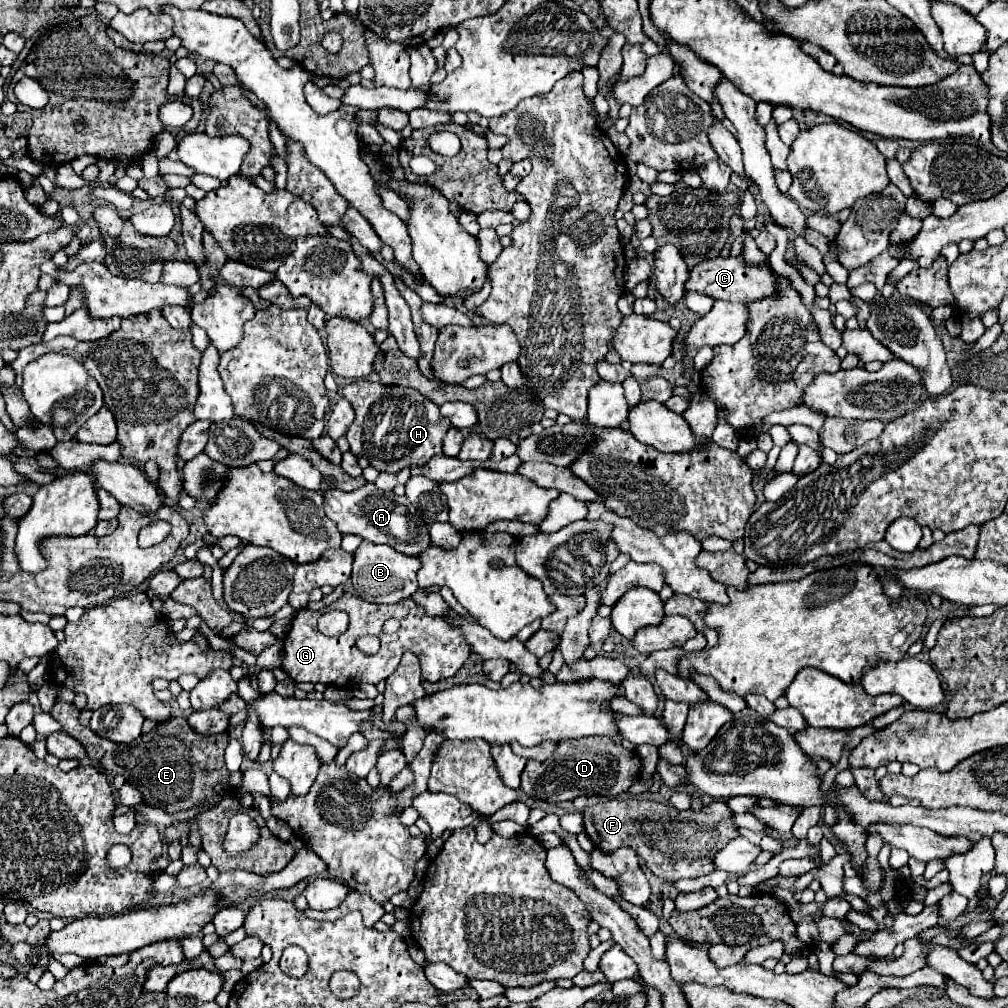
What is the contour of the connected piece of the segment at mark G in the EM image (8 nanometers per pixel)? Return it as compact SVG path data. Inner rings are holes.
M344 593L338 601L328 605L328 611L338 609L350 615L348 629L338 637L322 635L316 627L316 619L324 613L300 609L292 619L292 629L284 639L284 659L282 671L290 675L296 683L332 683L338 687L356 687L360 683L380 683L398 667L398 661L404 651L412 651L420 657L420 667L424 675L430 675L430 681L452 677L468 659L470 647L466 639L454 627L448 627L440 617L428 617L412 599L402 599L394 605L374 605L350 593ZM386 619L398 619L400 629L392 635L382 633ZM362 635L376 635L380 639L380 649L376 655L364 655L356 647L356 639Z

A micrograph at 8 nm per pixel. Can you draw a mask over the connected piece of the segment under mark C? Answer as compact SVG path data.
M714 257L706 259L694 269L690 269L688 281L686 281L686 291L696 291L702 295L708 295L712 299L724 299L724 301L740 301L748 303L752 299L764 299L774 295L774 277L768 267L760 265L748 265L740 257Z

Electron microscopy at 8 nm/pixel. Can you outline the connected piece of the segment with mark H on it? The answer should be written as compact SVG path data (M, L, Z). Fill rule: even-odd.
M360 379L348 383L342 393L356 411L356 419L352 421L346 433L350 451L356 457L364 455L374 469L398 473L404 467L422 467L430 461L430 457L444 453L442 439L450 423L444 417L440 417L438 407L416 389L402 385L382 385L368 379ZM388 411L390 417L386 419Z

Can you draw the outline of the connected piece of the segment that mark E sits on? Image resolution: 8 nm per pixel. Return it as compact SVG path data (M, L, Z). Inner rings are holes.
M56 699L50 715L62 725L62 731L80 741L90 759L98 761L108 775L124 775L126 783L138 787L144 795L144 803L150 807L160 807L166 813L180 813L186 809L204 803L214 797L214 787L228 787L230 773L224 765L224 749L228 745L226 735L200 737L196 735L184 717L174 717L168 723L156 725L150 733L140 735L128 745L108 743L108 739L100 739L88 727L78 723L78 709L74 703ZM204 767L208 767L208 775L204 775Z

